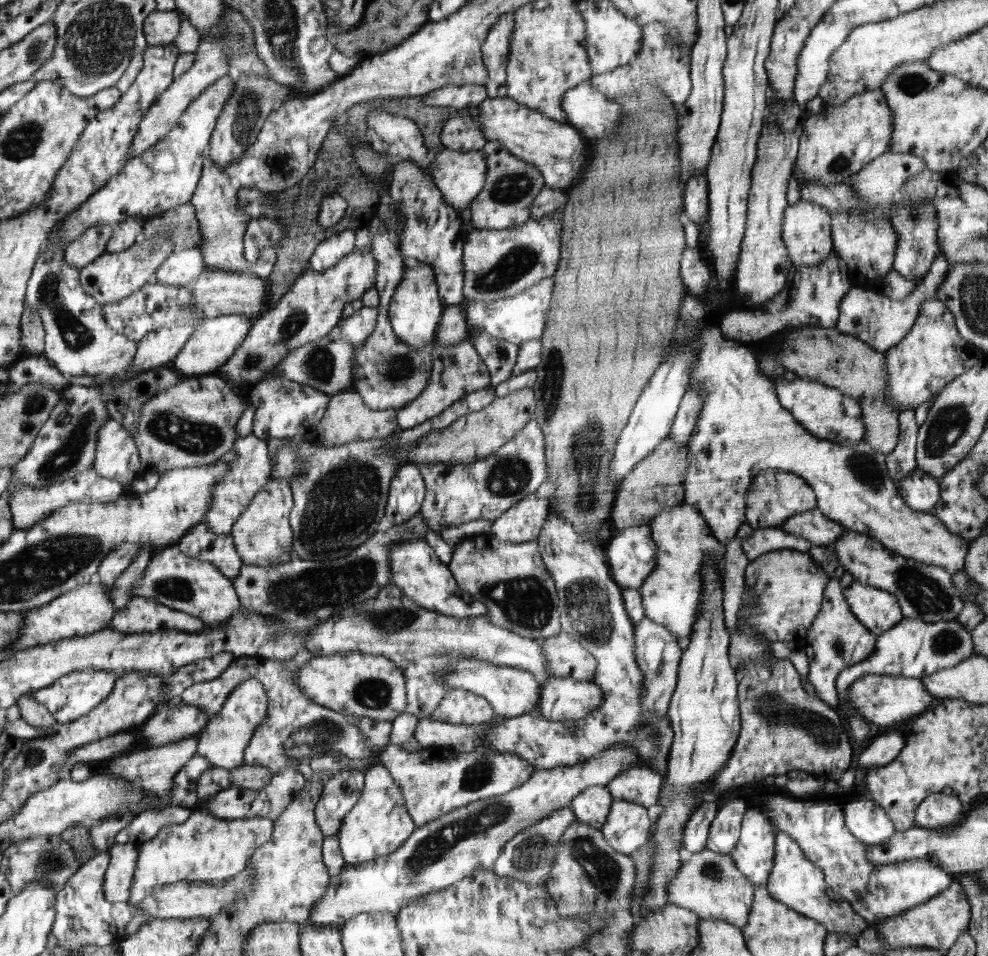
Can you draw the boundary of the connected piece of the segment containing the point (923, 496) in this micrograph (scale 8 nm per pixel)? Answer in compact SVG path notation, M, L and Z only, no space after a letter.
M916 470L904 478L897 486L897 492L904 497L906 504L916 511L934 513L940 500L941 488L939 481L930 474Z

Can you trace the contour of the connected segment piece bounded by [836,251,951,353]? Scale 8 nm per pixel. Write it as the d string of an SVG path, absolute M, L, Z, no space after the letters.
M939 251L930 270L921 279L919 288L909 294L904 301L890 301L885 295L873 292L871 289L860 286L852 286L847 296L842 300L837 330L848 336L854 336L857 340L865 342L875 352L885 353L889 348L903 341L906 334L914 327L918 317L918 311L923 302L933 300L939 285L942 285L944 277L950 271L950 264L946 261L946 255Z

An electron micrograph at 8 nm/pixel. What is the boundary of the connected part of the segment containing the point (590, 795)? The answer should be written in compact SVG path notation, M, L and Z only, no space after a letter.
M590 786L571 801L570 808L578 821L600 830L609 816L613 802L607 786Z

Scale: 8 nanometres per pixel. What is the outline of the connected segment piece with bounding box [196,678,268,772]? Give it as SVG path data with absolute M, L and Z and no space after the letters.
M250 678L244 680L240 686L236 686L230 696L226 698L222 710L212 716L208 724L200 730L198 737L198 750L196 755L206 756L214 767L230 772L244 762L244 749L250 743L256 727L266 719L268 713L268 696L262 686L262 682Z

